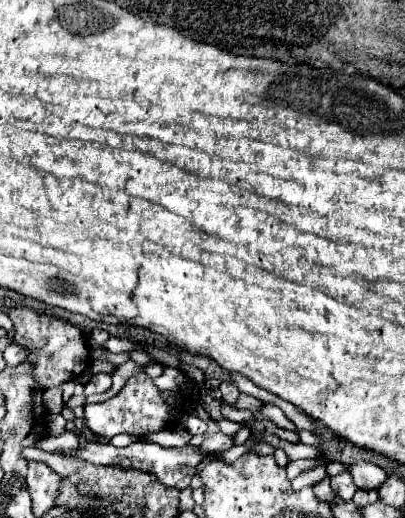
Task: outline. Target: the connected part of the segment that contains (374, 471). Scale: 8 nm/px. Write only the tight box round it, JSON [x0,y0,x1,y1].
[349,462,385,490]

